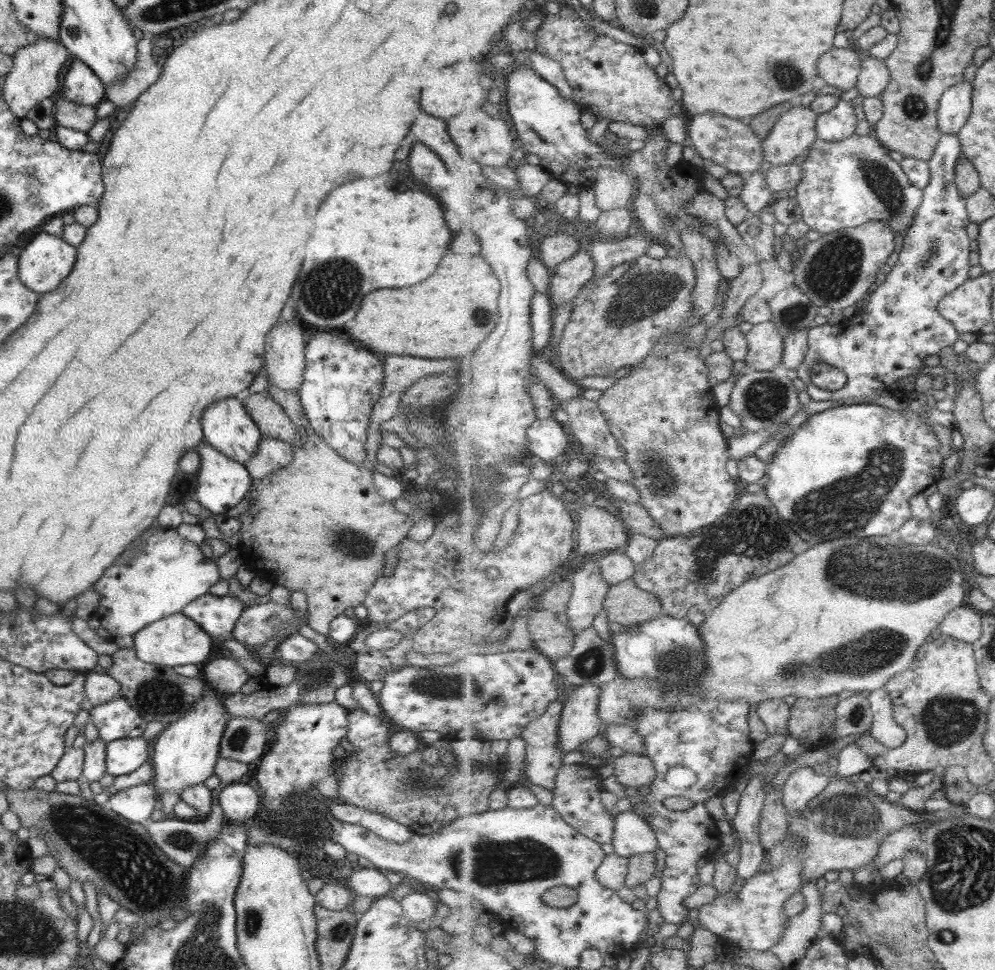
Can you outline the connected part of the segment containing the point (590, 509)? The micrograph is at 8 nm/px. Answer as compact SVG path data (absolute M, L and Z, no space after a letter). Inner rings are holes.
M583 505L573 507L577 513L578 529L577 529L577 555L580 558L603 555L603 550L615 551L623 549L628 545L629 537L627 535L628 527L615 511L609 506L595 507L592 505Z

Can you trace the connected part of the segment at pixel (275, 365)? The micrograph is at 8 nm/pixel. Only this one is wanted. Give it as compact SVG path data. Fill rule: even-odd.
M298 319L277 322L265 334L265 374L281 392L298 392L304 367L303 330Z

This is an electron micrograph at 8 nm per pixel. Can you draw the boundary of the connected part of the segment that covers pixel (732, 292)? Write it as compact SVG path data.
M761 262L755 265L745 266L741 275L731 282L730 289L726 293L726 300L722 309L722 319L714 326L707 328L707 344L713 340L724 340L724 334L729 327L738 325L741 321L740 313L749 298L757 295L763 284L763 269Z

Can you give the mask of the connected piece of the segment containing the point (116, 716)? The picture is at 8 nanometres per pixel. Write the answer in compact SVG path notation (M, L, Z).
M121 696L97 706L88 706L88 709L91 722L99 733L99 741L105 744L113 740L141 737L145 730L145 721Z

